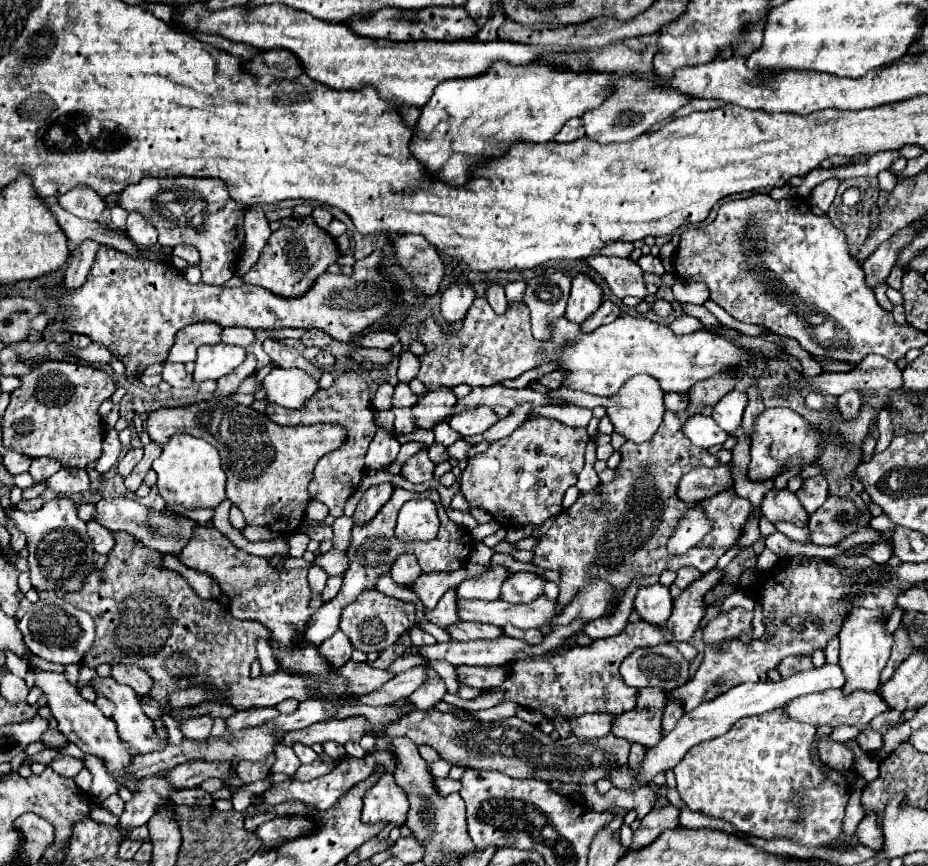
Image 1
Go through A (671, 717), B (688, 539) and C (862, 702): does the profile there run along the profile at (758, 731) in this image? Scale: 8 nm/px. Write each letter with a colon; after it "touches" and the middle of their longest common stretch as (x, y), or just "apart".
A: apart
B: apart
C: touches (797, 720)

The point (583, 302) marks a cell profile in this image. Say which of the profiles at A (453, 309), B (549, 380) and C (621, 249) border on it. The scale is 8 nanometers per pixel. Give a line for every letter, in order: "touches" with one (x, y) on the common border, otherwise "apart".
A: apart
B: apart
C: apart

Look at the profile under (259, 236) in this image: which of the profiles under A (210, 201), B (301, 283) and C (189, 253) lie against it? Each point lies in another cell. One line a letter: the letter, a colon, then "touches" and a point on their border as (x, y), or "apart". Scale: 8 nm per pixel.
A: touches (243, 240)
B: touches (259, 255)
C: apart

